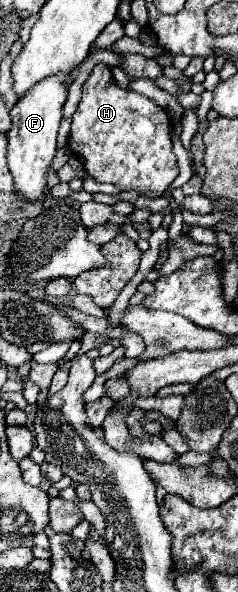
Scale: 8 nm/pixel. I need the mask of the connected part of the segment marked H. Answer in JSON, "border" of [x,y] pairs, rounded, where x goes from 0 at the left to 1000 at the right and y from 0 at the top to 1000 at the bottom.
{"border":[[[408,108],[357,142],[340,145],[349,162],[324,179],[324,189],[298,199],[298,226],[290,226],[290,253],[315,264],[340,264],[357,274],[366,294],[408,307],[466,307],[508,314],[517,321],[567,321],[584,328],[676,331],[702,314],[744,301],[752,280],[727,260],[718,221],[727,209],[710,189],[660,179],[634,166],[576,159],[559,152],[517,152],[483,142],[466,115],[450,108]]]}

